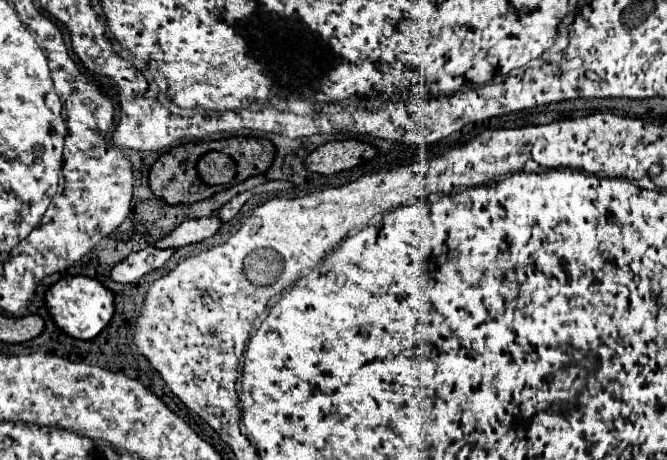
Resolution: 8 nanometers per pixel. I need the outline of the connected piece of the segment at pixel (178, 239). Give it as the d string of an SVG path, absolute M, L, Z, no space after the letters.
M201 217L201 219L187 219L183 221L173 233L157 243L157 247L183 247L191 243L199 243L207 237L213 237L223 221L219 217Z

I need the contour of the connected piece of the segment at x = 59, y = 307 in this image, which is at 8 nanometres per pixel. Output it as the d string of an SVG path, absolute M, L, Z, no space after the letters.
M75 275L75 277L63 277L59 279L45 295L49 313L57 327L61 327L67 335L75 339L93 339L97 337L113 319L115 313L115 295L109 291L101 281L85 277L85 275Z

